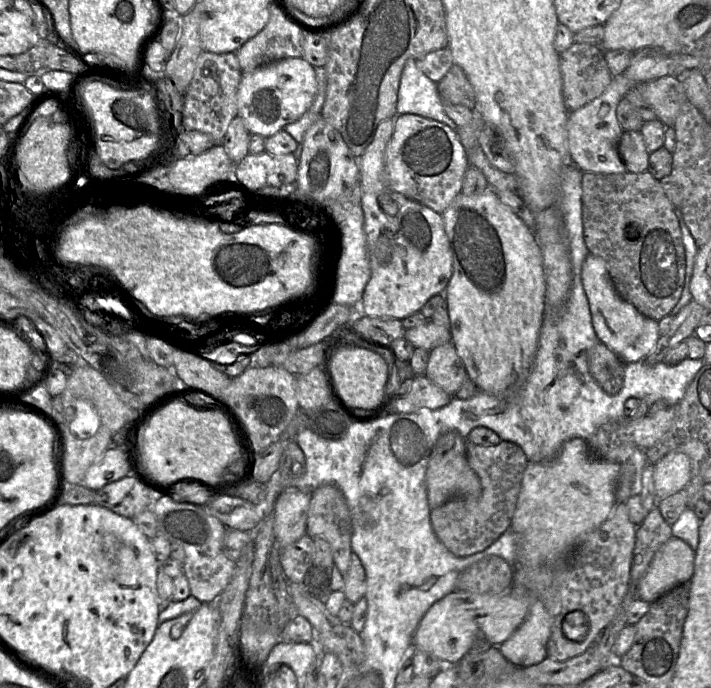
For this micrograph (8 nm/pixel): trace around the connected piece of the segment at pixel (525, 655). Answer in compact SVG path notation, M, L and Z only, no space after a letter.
M535 600L521 625L499 645L499 651L515 666L536 665L547 657L551 628L549 613L541 601Z

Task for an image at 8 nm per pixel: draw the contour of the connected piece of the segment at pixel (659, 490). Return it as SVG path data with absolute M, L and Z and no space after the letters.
M673 451L662 457L653 469L656 497L666 498L683 491L690 481L691 463L689 457Z

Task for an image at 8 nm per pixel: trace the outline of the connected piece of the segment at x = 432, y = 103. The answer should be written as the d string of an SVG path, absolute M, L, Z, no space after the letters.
M412 58L406 61L401 73L396 113L419 115L441 122L454 130L457 128L444 112L436 83L417 68L416 59Z

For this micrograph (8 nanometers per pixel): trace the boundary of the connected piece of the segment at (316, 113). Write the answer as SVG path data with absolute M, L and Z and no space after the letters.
M314 67L317 92L310 108L295 122L288 124L284 130L294 138L297 144L301 144L308 128L321 117L327 88L327 74L324 67Z

